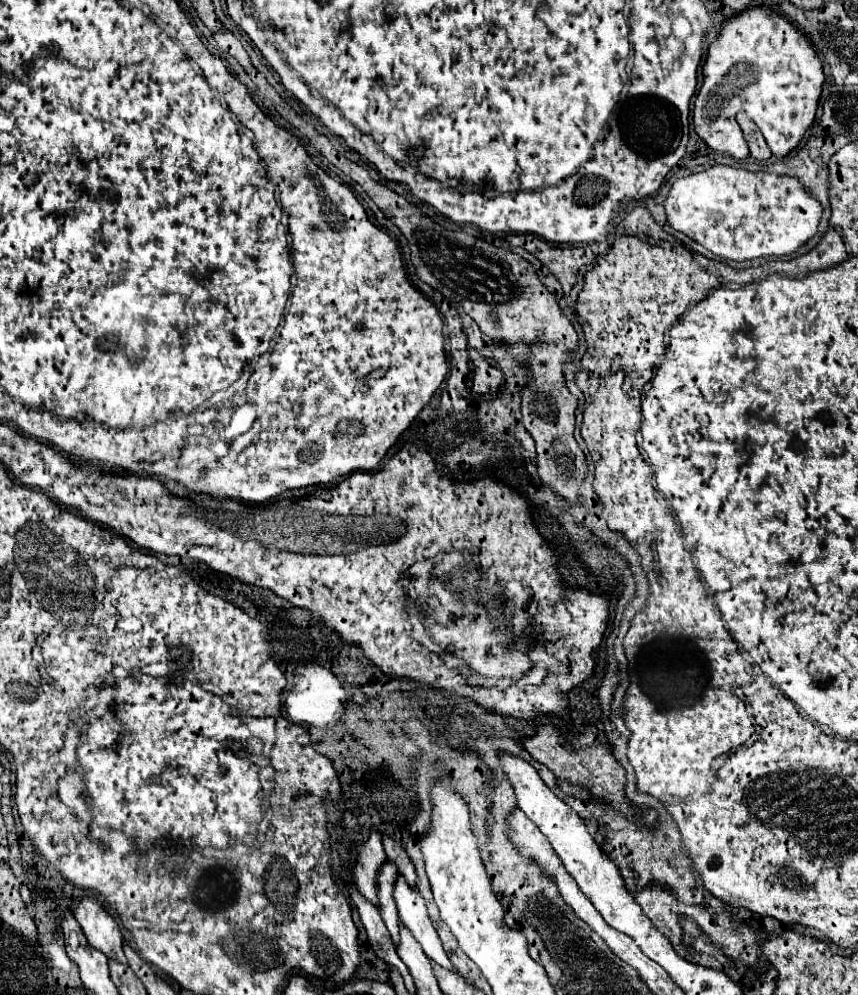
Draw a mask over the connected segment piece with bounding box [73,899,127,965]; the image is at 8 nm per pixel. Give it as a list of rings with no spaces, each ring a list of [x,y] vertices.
[[[85,899],[75,905],[73,917],[81,925],[89,945],[101,951],[107,959],[119,961],[127,965],[123,953],[123,935],[115,923],[115,919],[93,899]]]

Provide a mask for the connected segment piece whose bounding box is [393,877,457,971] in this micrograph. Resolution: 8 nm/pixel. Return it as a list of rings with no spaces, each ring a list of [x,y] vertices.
[[[403,877],[397,879],[397,885],[395,885],[395,891],[393,891],[393,897],[395,897],[395,903],[397,903],[397,909],[399,909],[399,919],[401,923],[411,931],[411,935],[419,941],[419,945],[423,947],[425,955],[429,959],[433,959],[437,965],[441,965],[443,969],[447,971],[457,971],[453,967],[453,963],[449,961],[449,957],[445,955],[443,947],[441,947],[441,941],[439,941],[439,935],[427,915],[427,909],[425,909],[425,901],[423,897],[419,895],[417,889],[411,889]]]

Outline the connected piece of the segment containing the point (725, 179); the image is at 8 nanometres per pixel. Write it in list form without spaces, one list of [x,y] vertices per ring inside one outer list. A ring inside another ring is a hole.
[[[713,165],[701,173],[677,179],[665,201],[665,213],[667,213],[667,223],[673,229],[695,239],[713,255],[731,261],[745,261],[745,259],[771,257],[771,255],[783,257],[801,249],[817,233],[823,207],[815,199],[815,195],[807,187],[803,187],[803,183],[797,177],[775,175],[767,171],[753,173],[727,165]]]

